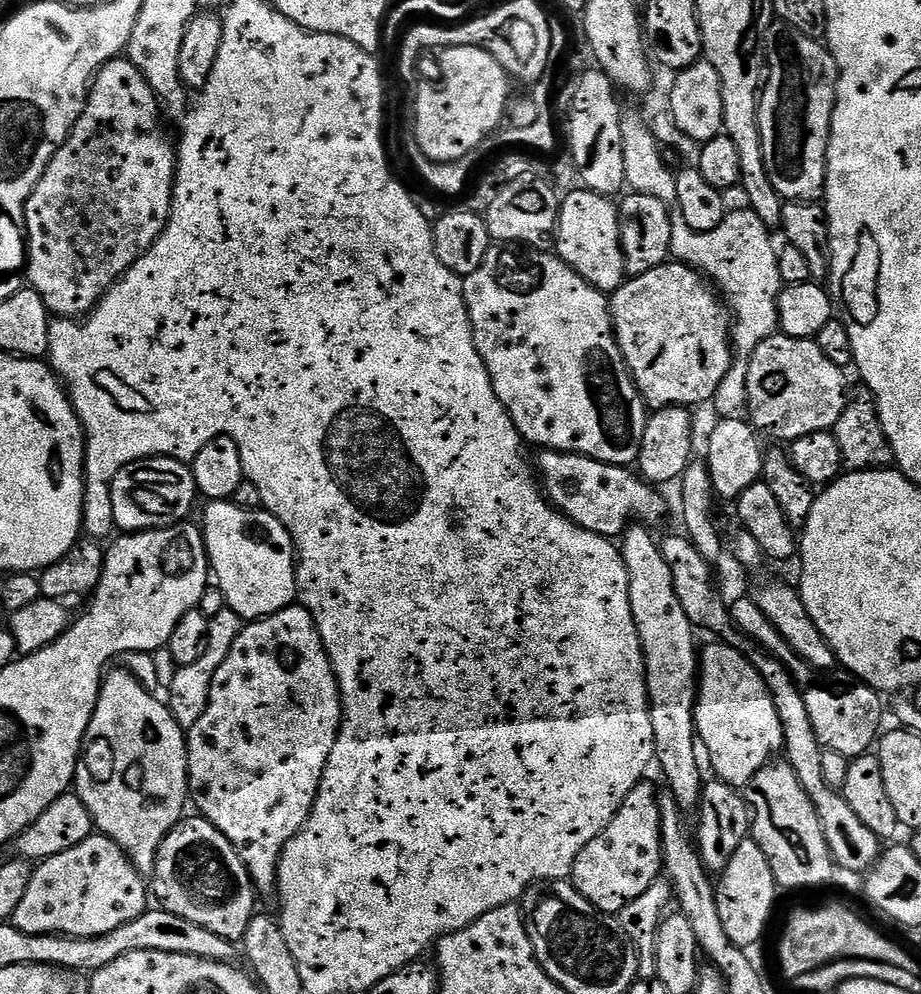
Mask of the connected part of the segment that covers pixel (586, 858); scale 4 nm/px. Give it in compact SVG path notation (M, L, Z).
M641 782L626 794L626 802L622 802L618 814L614 814L610 826L606 826L606 830L578 854L570 883L599 912L619 914L638 898L638 894L650 890L652 883L661 879L663 866L658 792L648 782Z

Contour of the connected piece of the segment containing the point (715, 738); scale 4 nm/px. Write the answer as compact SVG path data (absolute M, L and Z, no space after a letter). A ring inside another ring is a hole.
M726 642L715 643L705 648L703 645L698 656L696 735L706 756L708 751L712 759L715 775L740 790L751 782L754 774L769 767L776 751L783 749L784 727L751 659Z

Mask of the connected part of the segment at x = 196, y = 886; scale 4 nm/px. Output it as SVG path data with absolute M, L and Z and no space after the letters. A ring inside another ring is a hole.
M192 814L187 818L181 818L177 824L166 834L166 838L162 842L162 846L158 850L156 855L156 871L154 873L154 879L156 879L156 888L154 884L154 896L158 899L159 907L165 908L170 914L178 914L178 918L187 918L190 922L198 922L198 926L206 926L206 930L214 930L214 934L218 934L222 938L233 942L243 941L246 934L246 926L250 926L252 917L257 915L258 908L256 908L256 899L258 899L258 893L256 885L253 884L250 874L246 870L246 866L242 862L240 853L236 851L236 847L231 844L227 838L209 821L204 819L199 814Z

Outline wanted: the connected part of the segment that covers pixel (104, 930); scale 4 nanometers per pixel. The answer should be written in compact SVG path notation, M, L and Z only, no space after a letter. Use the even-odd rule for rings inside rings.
M93 834L87 836L78 846L62 850L48 860L35 865L30 890L22 898L18 910L12 915L11 923L18 930L35 936L77 936L90 938L110 934L126 922L134 922L150 907L150 888L144 885L145 877L132 865L132 860L109 836Z

